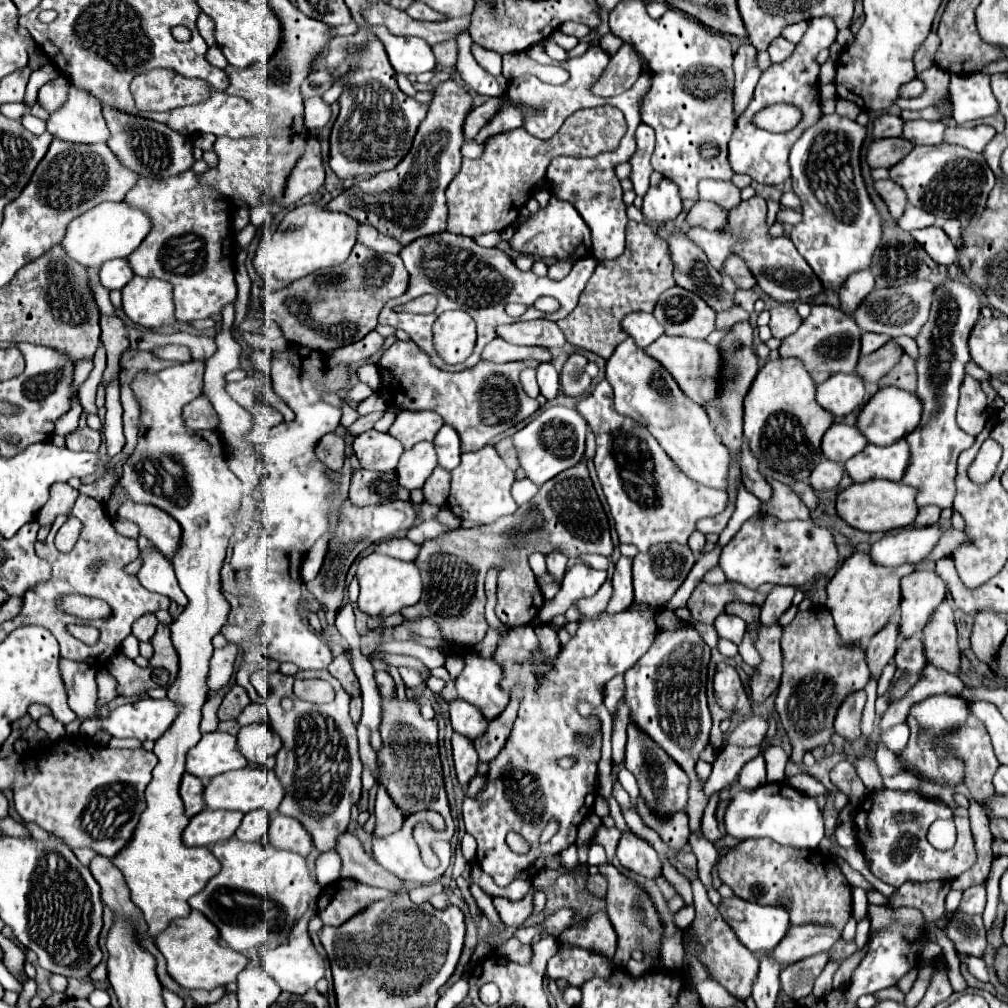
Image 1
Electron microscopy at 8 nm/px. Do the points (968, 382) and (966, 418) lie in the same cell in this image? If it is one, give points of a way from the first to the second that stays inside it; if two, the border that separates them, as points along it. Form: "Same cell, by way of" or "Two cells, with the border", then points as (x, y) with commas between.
Same cell, by way of (963, 399), (968, 418)

